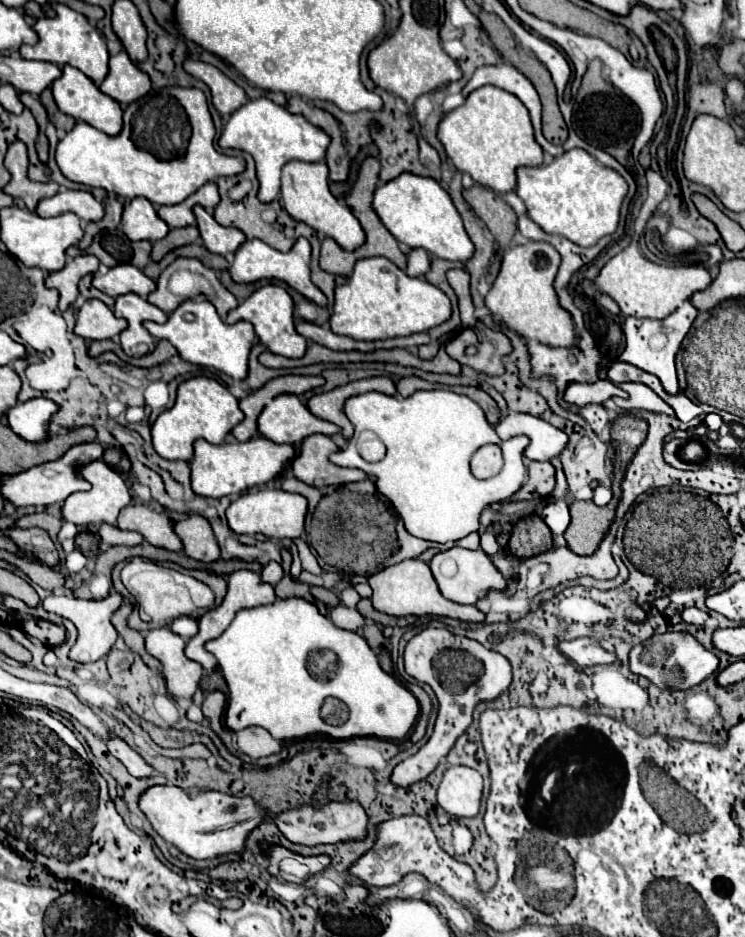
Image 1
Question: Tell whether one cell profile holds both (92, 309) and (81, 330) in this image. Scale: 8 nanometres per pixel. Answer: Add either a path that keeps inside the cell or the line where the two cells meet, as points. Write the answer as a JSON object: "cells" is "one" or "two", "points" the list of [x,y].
{"cells":"one","points":[[84,319]]}

